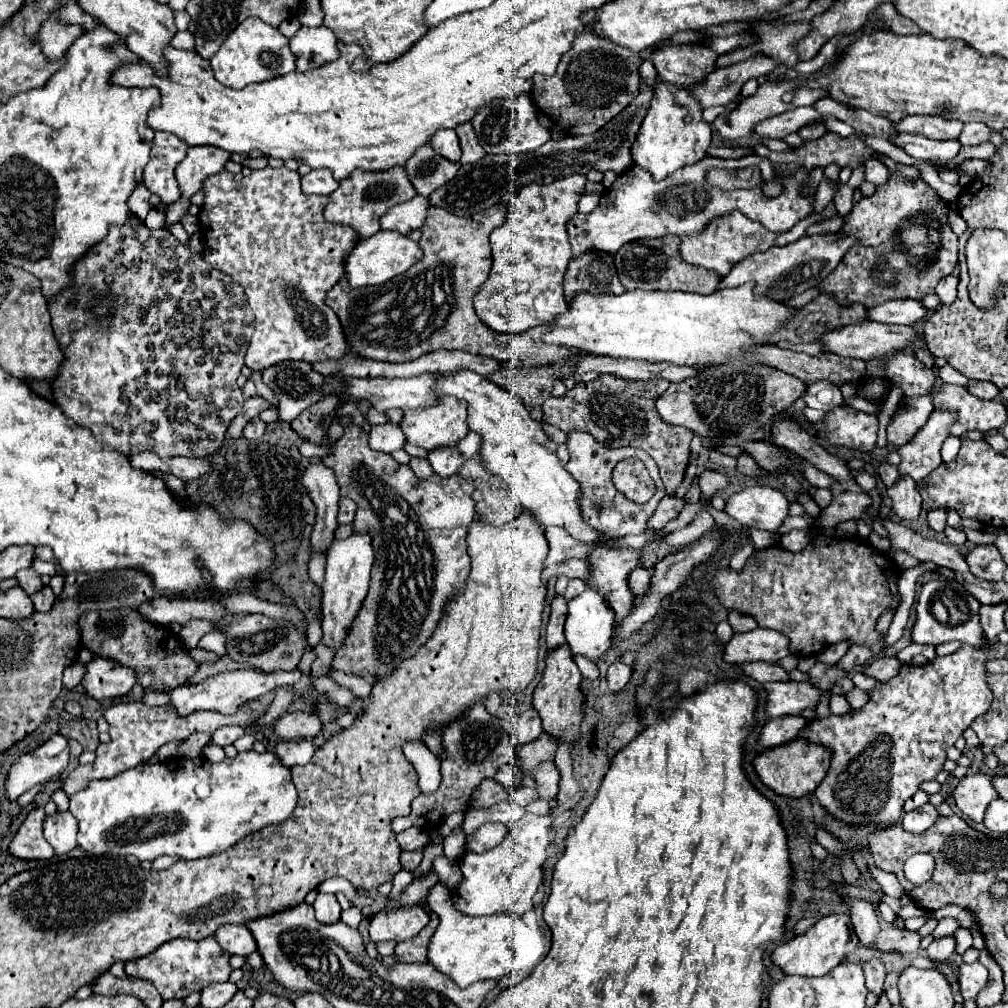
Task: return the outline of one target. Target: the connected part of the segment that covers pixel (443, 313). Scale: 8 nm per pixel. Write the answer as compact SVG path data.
M503 204L471 218L461 218L445 208L431 206L421 228L423 236L419 244L425 254L419 264L379 286L351 288L347 278L341 278L327 292L325 304L337 314L349 348L359 356L387 362L409 362L441 348L465 350L505 364L521 362L529 368L579 354L579 348L545 344L541 340L541 336L549 332L545 326L535 326L523 334L499 334L477 318L473 298L489 278L493 262L489 234L503 224L505 216L507 206Z

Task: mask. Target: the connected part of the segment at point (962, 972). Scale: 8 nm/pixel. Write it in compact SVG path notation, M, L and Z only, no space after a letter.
M977 960L973 964L959 964L959 986L961 986L961 996L965 1000L975 1000L975 996L987 986L989 972L987 968Z

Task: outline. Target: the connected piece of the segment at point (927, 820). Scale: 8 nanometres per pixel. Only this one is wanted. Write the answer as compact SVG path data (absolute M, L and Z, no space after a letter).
M923 804L923 806L919 806L919 808L903 814L903 830L925 832L925 828L929 828L937 818L939 818L939 814L937 814L935 806Z

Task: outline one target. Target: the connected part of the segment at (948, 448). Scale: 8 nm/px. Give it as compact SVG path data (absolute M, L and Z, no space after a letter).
M950 436L947 438L941 448L941 457L943 462L951 462L955 460L958 450L961 447L961 439Z

